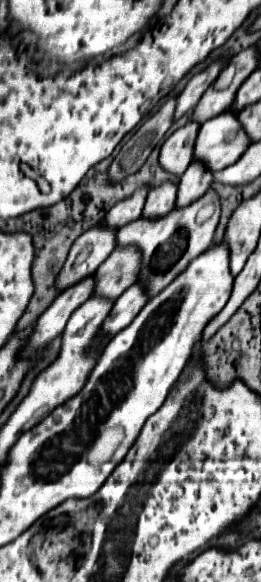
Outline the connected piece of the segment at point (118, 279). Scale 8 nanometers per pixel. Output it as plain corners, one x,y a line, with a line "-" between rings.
116,246
114,252
96,270
94,294
116,300
138,280
140,264
142,254
136,246

